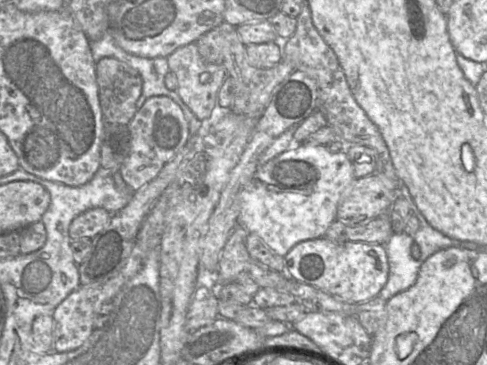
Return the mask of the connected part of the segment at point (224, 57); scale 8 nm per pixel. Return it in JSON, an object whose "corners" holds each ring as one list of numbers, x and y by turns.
{"corners":[[225,21,203,34,195,44,205,62,224,67,227,75,233,78,235,96,228,110,235,114,260,118,275,88,295,71,294,62,288,58,282,58,276,66,269,69,253,67,247,60,246,45,241,41,236,27]]}

